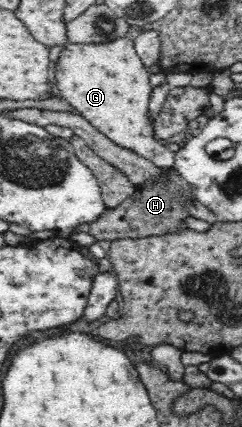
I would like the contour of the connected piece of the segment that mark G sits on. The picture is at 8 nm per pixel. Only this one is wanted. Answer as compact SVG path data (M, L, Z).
M122 36L107 42L65 44L53 75L60 97L110 140L133 149L161 168L173 167L175 153L153 136L152 119L147 116L152 93L148 82L150 71L143 66L134 40Z

